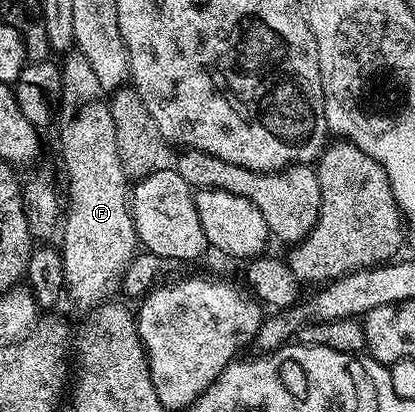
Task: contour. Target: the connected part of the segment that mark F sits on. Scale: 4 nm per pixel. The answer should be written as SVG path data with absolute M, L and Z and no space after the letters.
M77 52L67 53L61 59L60 69L62 94L56 107L56 126L58 122L58 146L62 149L62 166L66 169L64 221L60 226L64 294L67 299L70 297L72 305L90 312L113 295L110 293L113 292L114 286L116 290L116 285L126 267L133 261L140 243L138 234L134 231L134 217L130 215L128 179L116 152L116 124L112 120L110 103L104 97L100 76L96 76L92 64L88 64L88 60Z

